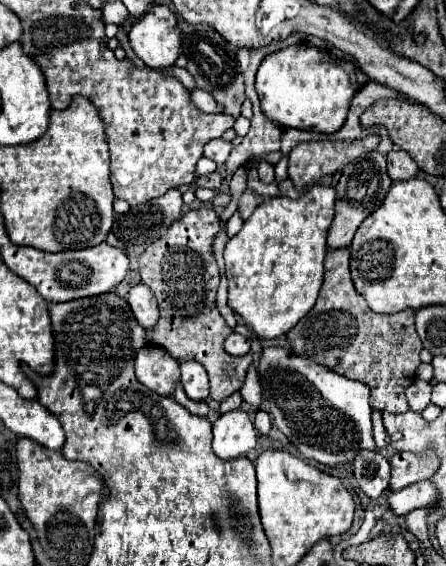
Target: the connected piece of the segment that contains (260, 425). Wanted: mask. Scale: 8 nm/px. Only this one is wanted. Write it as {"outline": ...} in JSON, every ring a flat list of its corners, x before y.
{"outline":[[257,410,257,416,255,416,253,424,255,424,255,430,259,434,269,434,269,428,271,428,271,416,269,416,269,412]]}

